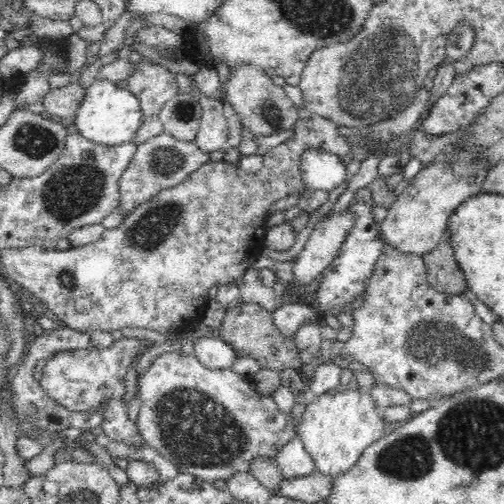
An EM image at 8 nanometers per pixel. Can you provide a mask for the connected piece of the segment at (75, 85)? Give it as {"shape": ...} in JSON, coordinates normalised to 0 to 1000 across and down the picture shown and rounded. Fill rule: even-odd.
{"shape":[[[153,161],[107,175],[95,188],[87,190],[83,202],[89,228],[93,232],[127,232],[147,238],[159,210],[171,198],[175,183],[177,175]]]}

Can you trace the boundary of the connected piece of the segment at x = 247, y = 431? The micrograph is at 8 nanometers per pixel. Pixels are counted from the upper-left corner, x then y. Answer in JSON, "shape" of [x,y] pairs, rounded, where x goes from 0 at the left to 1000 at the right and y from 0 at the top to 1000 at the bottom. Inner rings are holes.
{"shape":[[[361,694],[345,698],[329,698],[317,702],[290,738],[282,740],[272,750],[274,778],[278,782],[278,794],[282,796],[282,806],[274,821],[274,851],[282,859],[282,867],[290,871],[290,881],[310,887],[313,897],[325,909],[341,915],[351,923],[355,937],[371,937],[373,940],[395,946],[401,952],[411,952],[429,956],[429,952],[448,952],[454,954],[460,946],[486,937],[496,938],[496,929],[504,917],[504,911],[516,911],[520,905],[528,905],[532,911],[544,915],[552,909],[552,897],[560,897],[560,889],[567,885],[573,877],[579,877],[585,869],[595,869],[595,847],[591,847],[591,833],[587,833],[587,843],[583,845],[583,821],[579,815],[562,815],[552,808],[548,792],[542,784],[520,784],[510,776],[510,762],[496,746],[480,746],[478,740],[464,736],[460,728],[456,730],[431,730],[419,732],[403,724],[385,702],[363,700]]]}

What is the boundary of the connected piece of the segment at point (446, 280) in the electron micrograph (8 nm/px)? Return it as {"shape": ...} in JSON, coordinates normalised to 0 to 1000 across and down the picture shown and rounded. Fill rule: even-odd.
{"shape":[[[885,458],[869,488],[839,506],[843,546],[857,569],[879,581],[917,585],[931,573],[925,546],[909,526],[897,484],[897,462]]]}

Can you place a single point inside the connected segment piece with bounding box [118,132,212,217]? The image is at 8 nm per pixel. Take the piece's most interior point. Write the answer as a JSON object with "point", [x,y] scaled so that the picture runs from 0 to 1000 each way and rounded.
{"point":[321,321]}

